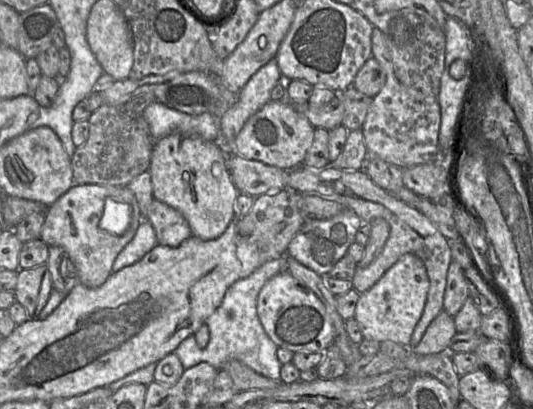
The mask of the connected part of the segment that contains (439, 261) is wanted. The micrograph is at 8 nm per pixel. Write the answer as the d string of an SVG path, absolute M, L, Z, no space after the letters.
M332 164L323 169L300 166L288 171L288 188L300 193L318 193L339 202L345 208L353 210L363 223L371 223L376 218L383 218L388 222L389 236L381 252L370 265L357 268L353 275L352 288L359 294L369 290L402 255L412 253L423 261L429 289L422 315L409 342L408 349L412 350L420 342L431 321L443 311L447 271L452 261L449 241L422 212L377 186L364 170L340 170Z

